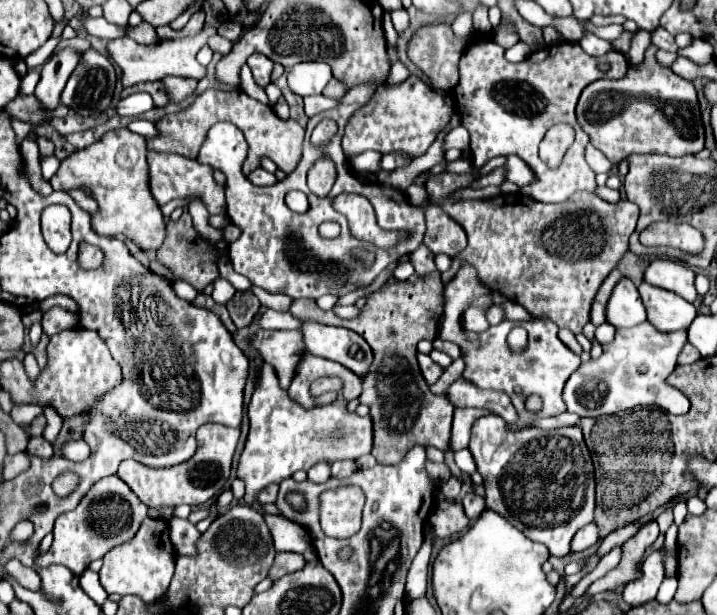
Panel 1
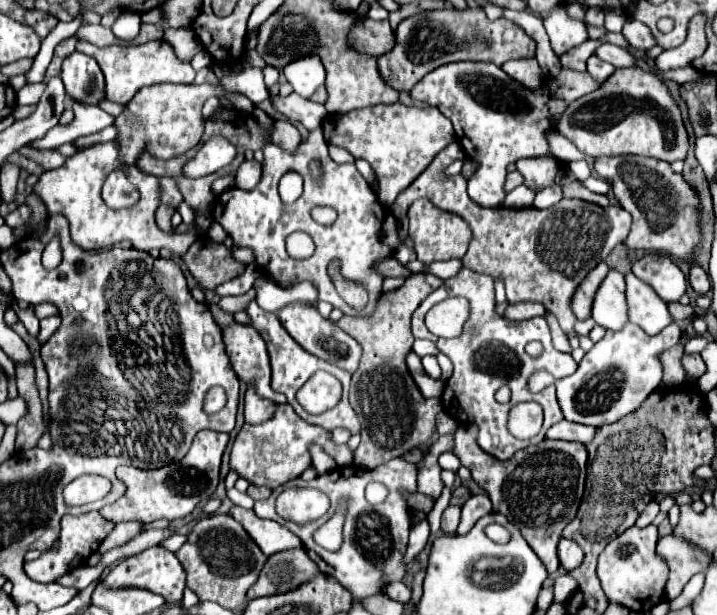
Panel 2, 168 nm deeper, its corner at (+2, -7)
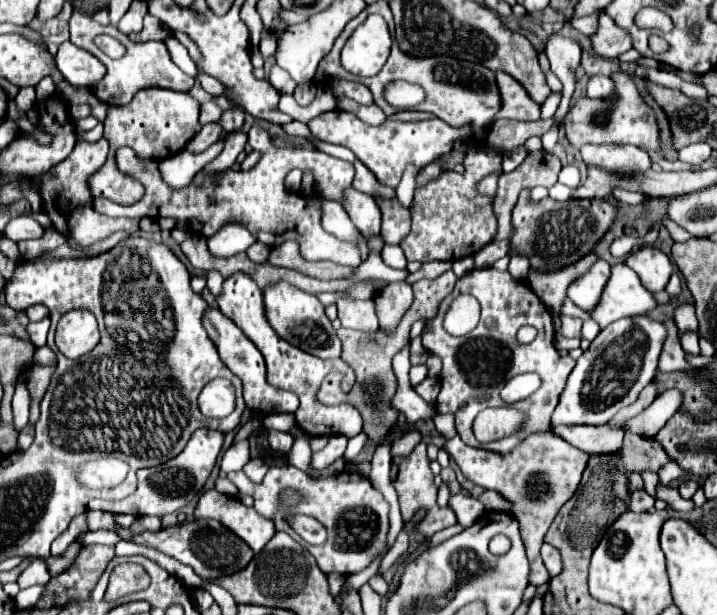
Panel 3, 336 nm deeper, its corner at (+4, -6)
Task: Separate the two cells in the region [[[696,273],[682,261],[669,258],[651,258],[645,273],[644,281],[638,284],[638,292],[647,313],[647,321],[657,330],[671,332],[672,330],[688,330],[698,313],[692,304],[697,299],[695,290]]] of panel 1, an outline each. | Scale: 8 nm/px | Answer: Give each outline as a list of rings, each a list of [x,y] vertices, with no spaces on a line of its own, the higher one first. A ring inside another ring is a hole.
[[[660,257],[651,258],[643,274],[645,282],[674,292],[689,303],[693,303],[698,295],[695,290],[695,277],[694,270],[682,261]]]
[[[645,281],[638,284],[638,292],[647,313],[647,321],[657,330],[688,330],[698,313],[692,303],[674,292],[657,288]]]

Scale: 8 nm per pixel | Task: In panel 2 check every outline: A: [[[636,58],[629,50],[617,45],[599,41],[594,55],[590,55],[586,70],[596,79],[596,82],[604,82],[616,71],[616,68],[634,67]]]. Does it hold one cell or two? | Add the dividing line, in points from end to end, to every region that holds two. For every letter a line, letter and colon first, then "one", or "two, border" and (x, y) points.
A: two, border (594, 54), (610, 62), (615, 68)

